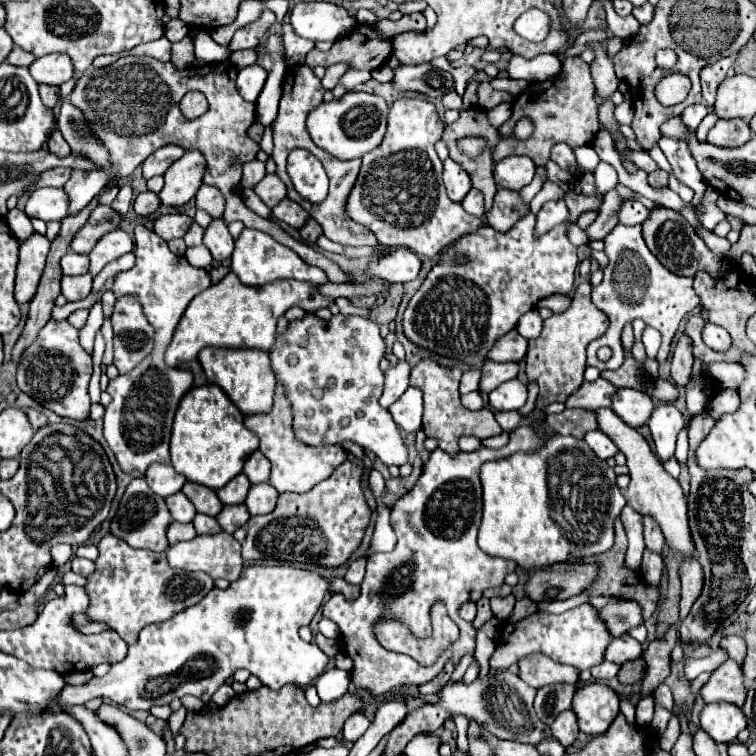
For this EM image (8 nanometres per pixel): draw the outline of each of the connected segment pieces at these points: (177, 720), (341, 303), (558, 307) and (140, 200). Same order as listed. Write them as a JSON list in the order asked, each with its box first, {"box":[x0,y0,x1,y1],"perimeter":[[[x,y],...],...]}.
[{"box":[169,707,187,737],"perimeter":[[[181,707],[179,711],[173,711],[173,713],[171,713],[171,717],[169,717],[169,729],[171,729],[173,737],[179,735],[179,729],[181,729],[181,725],[183,725],[183,721],[185,721],[185,715],[187,715],[187,711],[185,711],[183,707]]]},{"box":[335,298,369,317],"perimeter":[[[337,298],[335,303],[340,313],[343,315],[361,315],[363,317],[369,317],[368,310],[354,306],[348,299]]]},{"box":[537,295,571,313],"perimeter":[[[553,295],[553,297],[547,297],[545,301],[539,301],[537,307],[549,307],[553,313],[561,313],[561,311],[569,309],[569,303],[571,303],[571,297]]]},{"box":[133,191,161,217],"perimeter":[[[145,191],[143,195],[139,195],[139,197],[135,199],[133,209],[135,209],[135,213],[137,213],[137,215],[143,215],[143,217],[145,217],[145,215],[155,213],[159,205],[161,205],[159,195],[155,195],[155,193],[151,193],[151,191]]]}]

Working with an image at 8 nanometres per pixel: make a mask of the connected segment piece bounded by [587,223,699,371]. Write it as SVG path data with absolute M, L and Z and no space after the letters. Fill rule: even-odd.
M615 225L615 229L605 237L605 255L609 257L609 265L603 267L603 283L599 287L593 287L591 299L597 309L601 309L609 317L609 329L603 337L595 339L587 347L587 365L593 365L597 369L619 369L625 355L621 347L621 331L625 323L631 323L635 319L643 319L645 325L655 327L663 335L663 343L657 355L659 363L665 363L671 341L675 331L679 329L681 319L693 311L699 305L699 297L693 291L693 279L691 277L679 277L671 271L667 271L655 255L647 249L643 235L641 235L641 225ZM609 345L613 349L613 357L609 361L599 361L597 359L597 349Z

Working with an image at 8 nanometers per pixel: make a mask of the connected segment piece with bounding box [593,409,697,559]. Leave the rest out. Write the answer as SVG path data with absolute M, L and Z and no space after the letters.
M597 409L593 411L597 417L597 427L599 431L603 431L617 447L619 451L627 457L627 467L629 467L629 477L631 483L627 487L625 499L627 505L633 507L637 513L651 517L663 531L667 547L671 551L675 551L681 559L689 559L691 555L695 555L695 541L691 537L691 529L689 529L689 517L687 517L687 499L683 495L683 489L679 485L677 479L673 479L661 465L661 461L655 457L655 453L649 449L649 443L645 441L645 437L625 425L611 409Z

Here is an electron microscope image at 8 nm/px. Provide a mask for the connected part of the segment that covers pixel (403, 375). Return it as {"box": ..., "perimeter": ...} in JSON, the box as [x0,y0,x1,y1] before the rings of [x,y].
{"box":[379,361,411,407],"perimeter":[[[399,361],[395,367],[389,367],[385,371],[385,389],[379,399],[381,407],[391,407],[403,395],[403,391],[409,387],[409,371],[411,367],[407,365],[407,361]]]}

